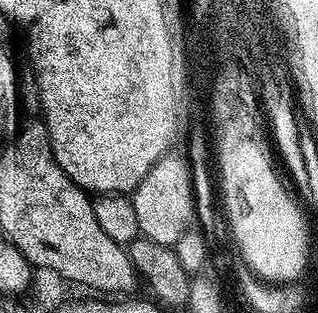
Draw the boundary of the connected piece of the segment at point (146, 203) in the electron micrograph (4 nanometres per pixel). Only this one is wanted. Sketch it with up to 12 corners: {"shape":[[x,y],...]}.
{"shape":[[167,155],[132,194],[139,234],[173,246],[196,221],[194,174]]}

